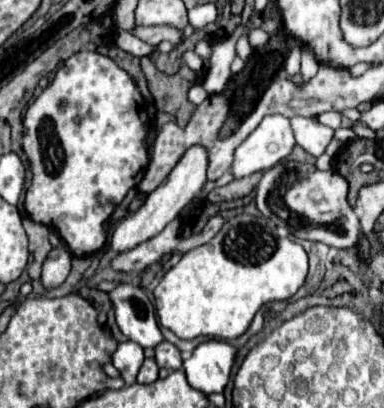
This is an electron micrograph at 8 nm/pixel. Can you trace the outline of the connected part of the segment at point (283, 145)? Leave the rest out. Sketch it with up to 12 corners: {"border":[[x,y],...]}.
{"border":[[281,114],[235,150],[231,174],[265,172],[291,154],[295,138]]}

